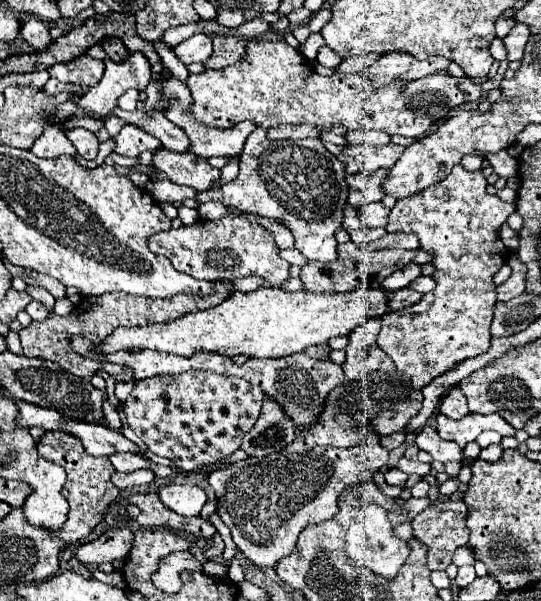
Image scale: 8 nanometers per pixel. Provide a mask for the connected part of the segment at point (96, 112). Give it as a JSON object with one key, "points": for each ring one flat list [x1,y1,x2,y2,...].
{"points":[[132,52,128,60,122,64,104,60,104,76,100,84,88,88,88,92,76,102,88,118,102,120,112,114,112,110,118,106,118,98,128,90,144,90,148,82,152,80,152,70,148,64,148,58,140,52]]}

